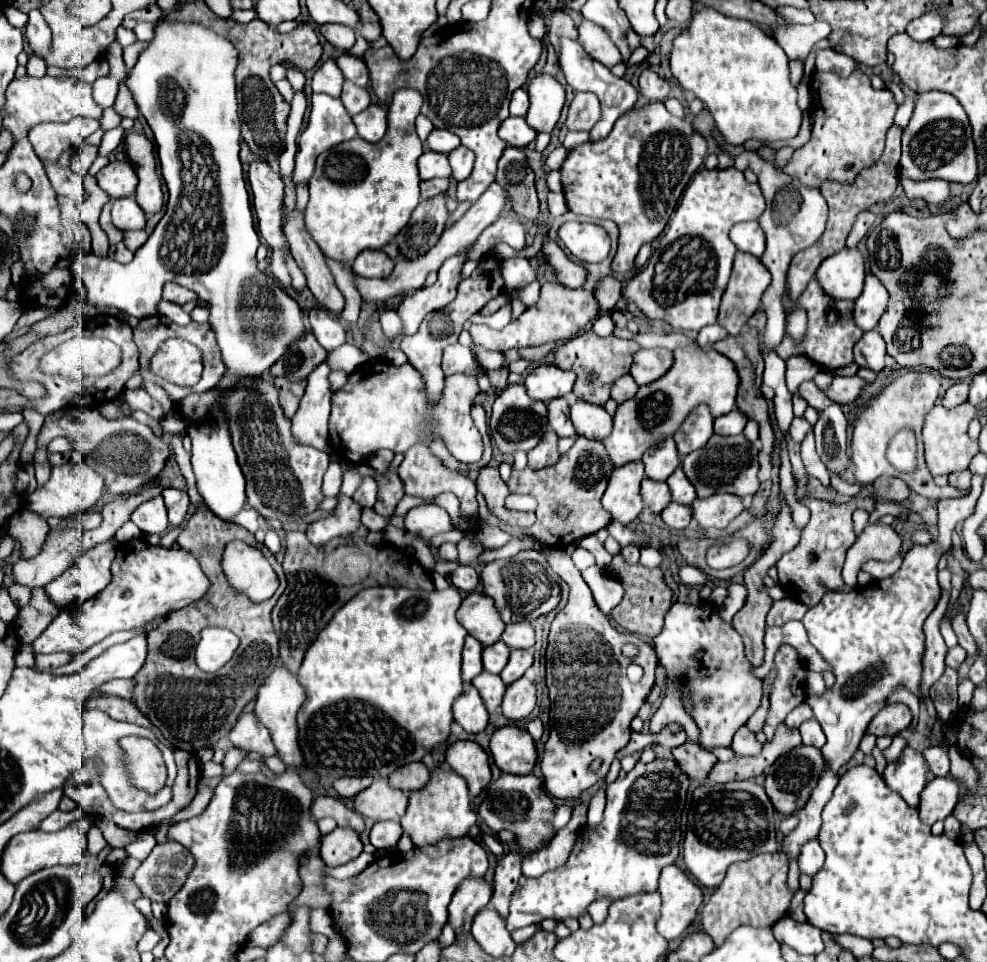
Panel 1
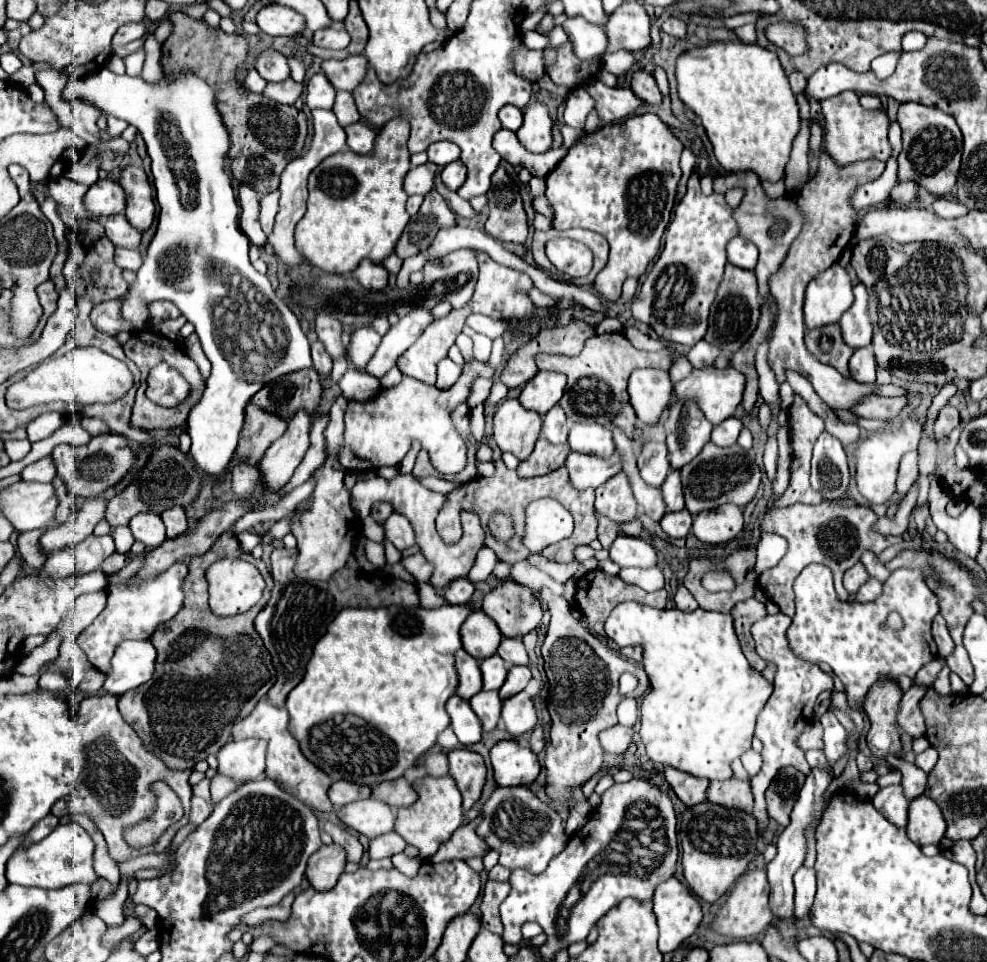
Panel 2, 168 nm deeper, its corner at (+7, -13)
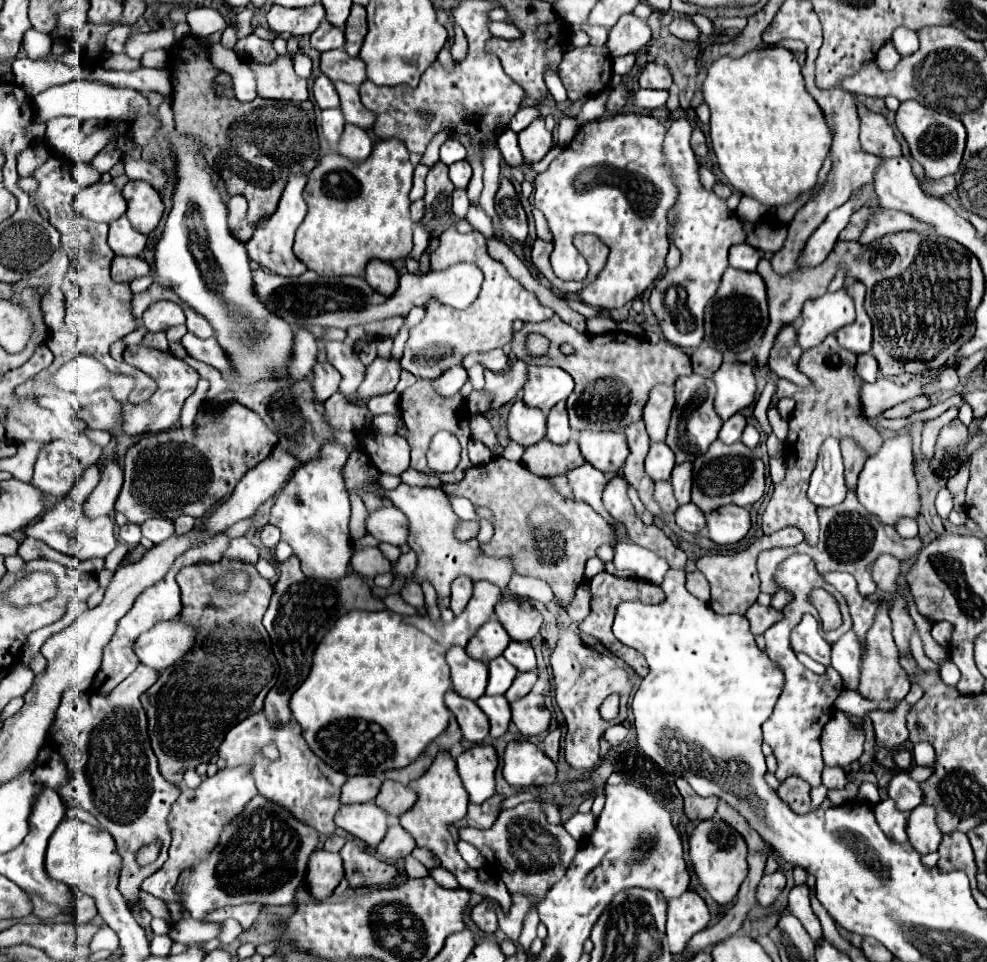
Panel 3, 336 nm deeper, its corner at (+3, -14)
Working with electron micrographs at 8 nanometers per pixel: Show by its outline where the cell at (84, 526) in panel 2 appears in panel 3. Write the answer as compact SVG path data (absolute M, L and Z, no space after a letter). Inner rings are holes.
M117 460L107 462L105 470L101 472L101 482L97 484L97 488L93 490L93 494L89 496L89 500L85 504L87 516L93 518L93 516L101 516L101 514L113 514L111 510L119 496L121 484L123 484L121 464ZM93 510L99 510L99 512L93 512Z

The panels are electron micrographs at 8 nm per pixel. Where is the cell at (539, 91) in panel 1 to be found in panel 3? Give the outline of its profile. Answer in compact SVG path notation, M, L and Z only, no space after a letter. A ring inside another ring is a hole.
M543 118L529 124L529 128L519 132L519 148L525 156L525 164L535 164L545 156L553 146L551 132L547 132Z

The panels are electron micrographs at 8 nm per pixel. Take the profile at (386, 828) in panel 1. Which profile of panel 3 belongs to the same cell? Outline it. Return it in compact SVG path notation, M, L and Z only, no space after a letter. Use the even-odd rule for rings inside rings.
M391 824L385 838L377 846L377 854L385 858L405 858L415 848L415 840L399 824Z

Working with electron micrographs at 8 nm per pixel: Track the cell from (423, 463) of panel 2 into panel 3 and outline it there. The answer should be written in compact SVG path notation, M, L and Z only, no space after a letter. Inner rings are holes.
M417 380L411 388L407 388L401 394L401 418L409 430L407 434L407 442L411 446L411 468L419 470L419 472L431 472L427 468L427 460L425 460L425 452L429 448L429 440L437 430L451 430L455 436L459 438L469 438L469 430L467 430L467 422L469 422L469 412L465 408L465 402L459 394L451 396L451 398L443 398L439 394L435 394L435 390L431 388L429 380Z

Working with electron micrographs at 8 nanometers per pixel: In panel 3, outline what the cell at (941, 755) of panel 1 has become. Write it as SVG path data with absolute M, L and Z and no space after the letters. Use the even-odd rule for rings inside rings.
M907 772L895 774L891 778L887 790L889 790L889 798L897 804L897 810L901 810L901 812L911 812L913 808L917 808L923 802L919 784L915 780L911 780Z

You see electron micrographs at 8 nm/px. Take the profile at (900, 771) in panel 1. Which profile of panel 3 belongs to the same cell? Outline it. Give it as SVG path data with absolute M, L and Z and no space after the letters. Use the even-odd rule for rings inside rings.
M883 800L879 802L875 808L875 820L879 824L879 828L883 828L885 836L889 836L893 842L905 842L907 840L907 832L905 832L905 824L907 824L907 814L899 812L893 804L893 800Z

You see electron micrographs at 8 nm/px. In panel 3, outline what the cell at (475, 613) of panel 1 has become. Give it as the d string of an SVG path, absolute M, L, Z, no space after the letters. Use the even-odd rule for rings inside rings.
M491 618L477 630L477 634L469 640L465 650L471 658L487 664L493 658L501 656L503 650L509 646L509 642L511 640L509 640L509 636L505 636L505 628L501 628L501 624L497 624L497 618Z

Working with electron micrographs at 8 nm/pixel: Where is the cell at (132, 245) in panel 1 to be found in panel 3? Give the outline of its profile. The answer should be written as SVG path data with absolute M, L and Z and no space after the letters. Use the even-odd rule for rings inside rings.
M115 256L111 264L111 276L117 282L133 282L135 278L149 274L149 264L139 256Z

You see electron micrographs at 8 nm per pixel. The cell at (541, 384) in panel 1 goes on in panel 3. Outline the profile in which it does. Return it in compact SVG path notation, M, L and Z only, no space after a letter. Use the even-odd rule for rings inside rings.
M527 366L529 380L523 388L523 402L539 408L545 414L561 400L567 400L573 392L573 378L553 366Z

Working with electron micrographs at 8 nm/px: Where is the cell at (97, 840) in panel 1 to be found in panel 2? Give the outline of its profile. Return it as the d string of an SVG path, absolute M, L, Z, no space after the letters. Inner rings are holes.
M67 815L65 819L73 821L73 823L79 823L87 829L87 833L91 835L91 839L97 843L95 845L95 871L97 875L109 881L112 884L118 884L120 880L120 872L117 863L109 856L108 846L101 835L101 831L91 823L91 819L87 815Z

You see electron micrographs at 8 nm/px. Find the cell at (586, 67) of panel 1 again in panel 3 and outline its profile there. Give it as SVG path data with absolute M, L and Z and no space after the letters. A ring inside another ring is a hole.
M637 90L633 100L637 106L641 108L663 108L665 102L669 98L669 92L667 90Z

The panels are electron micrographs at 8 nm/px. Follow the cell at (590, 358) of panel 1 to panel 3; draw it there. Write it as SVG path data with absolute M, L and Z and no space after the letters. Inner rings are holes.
M553 316L541 324L523 324L521 330L513 334L513 354L525 364L545 364L545 366L559 366L571 374L575 380L575 390L567 400L569 422L573 430L623 430L629 424L641 420L643 408L649 400L649 392L657 384L673 386L679 376L691 374L691 360L689 356L669 344L667 340L659 340L651 344L645 338L627 334L627 332L605 332L605 334L579 334L575 328L565 324L559 316ZM529 332L543 334L551 340L551 348L545 356L535 358L525 352L525 336ZM563 342L573 344L575 354L565 356L559 346Z

